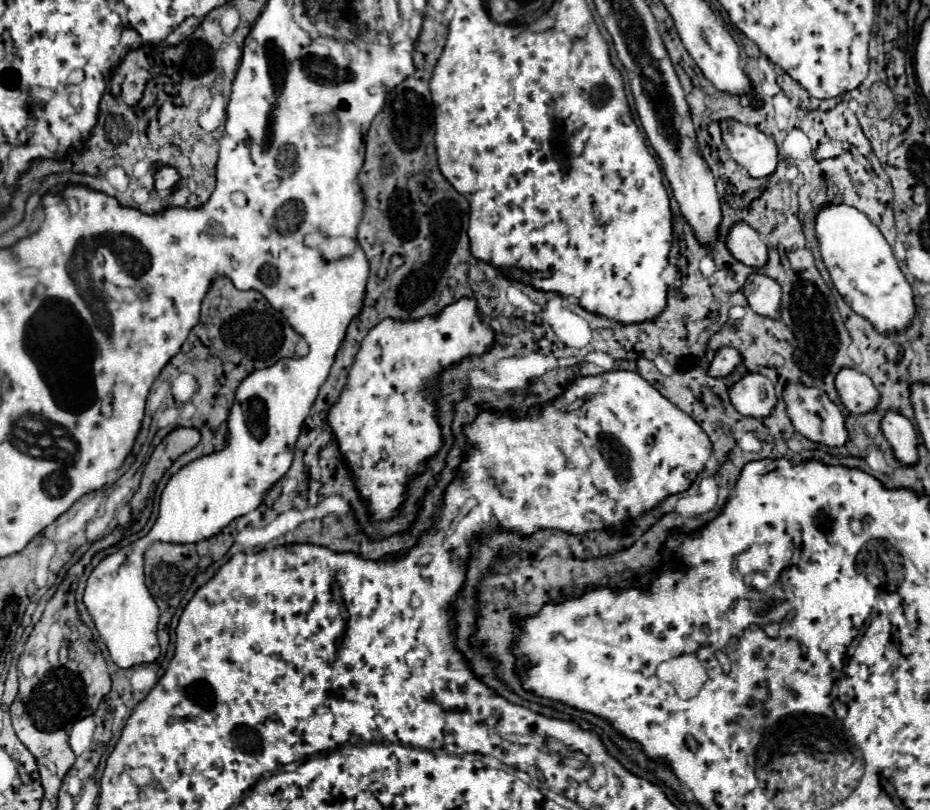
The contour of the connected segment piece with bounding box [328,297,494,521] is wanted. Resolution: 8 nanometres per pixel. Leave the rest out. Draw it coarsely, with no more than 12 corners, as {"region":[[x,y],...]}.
{"region":[[466,297],[364,337],[328,421],[374,521],[442,445],[438,373],[494,333]]}

